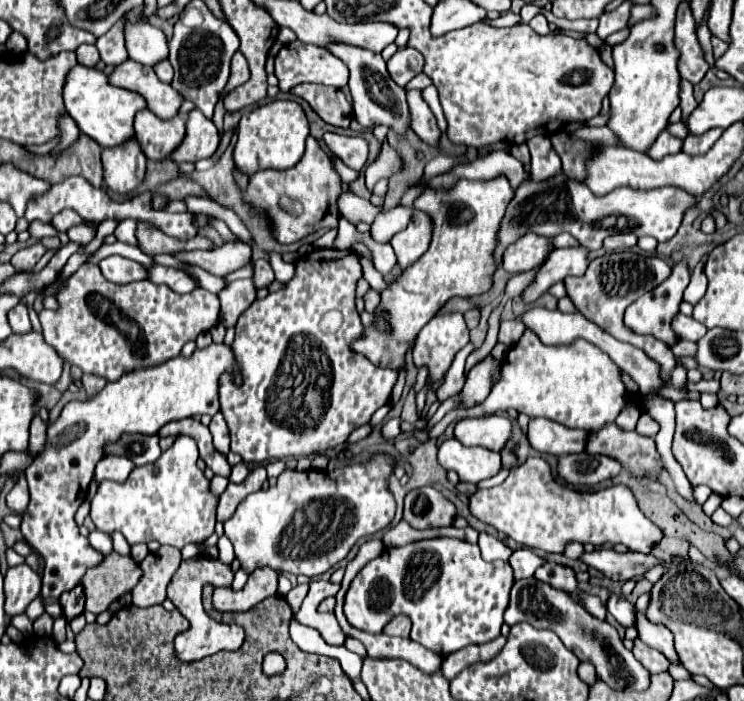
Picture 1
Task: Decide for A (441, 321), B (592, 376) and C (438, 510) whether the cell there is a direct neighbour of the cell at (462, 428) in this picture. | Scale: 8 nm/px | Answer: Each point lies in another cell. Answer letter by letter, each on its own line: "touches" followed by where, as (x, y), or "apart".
A: apart
B: touches (479, 417)
C: apart

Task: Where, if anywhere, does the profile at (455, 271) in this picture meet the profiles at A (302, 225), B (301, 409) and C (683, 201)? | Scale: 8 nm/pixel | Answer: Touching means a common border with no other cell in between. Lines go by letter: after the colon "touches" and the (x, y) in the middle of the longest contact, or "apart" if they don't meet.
A: apart
B: touches (369, 358)
C: touches (497, 229)

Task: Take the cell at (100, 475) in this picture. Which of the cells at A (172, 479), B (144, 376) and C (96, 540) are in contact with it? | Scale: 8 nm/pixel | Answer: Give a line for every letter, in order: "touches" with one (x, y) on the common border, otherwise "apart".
A: touches (118, 482)
B: touches (95, 465)
C: apart

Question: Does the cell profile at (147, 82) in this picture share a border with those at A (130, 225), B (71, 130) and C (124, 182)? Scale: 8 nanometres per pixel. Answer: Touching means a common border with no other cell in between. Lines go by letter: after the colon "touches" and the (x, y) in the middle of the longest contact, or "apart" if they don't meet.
A: apart
B: apart
C: apart

